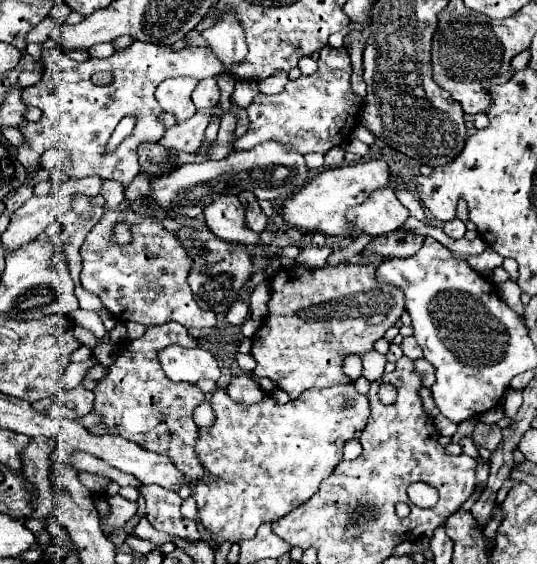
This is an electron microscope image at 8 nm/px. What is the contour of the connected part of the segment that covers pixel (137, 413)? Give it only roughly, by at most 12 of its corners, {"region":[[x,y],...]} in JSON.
{"region":[[178,323],[118,349],[94,389],[102,423],[166,455],[188,481],[204,475],[192,411],[204,393],[172,383],[156,359],[198,347]]}

